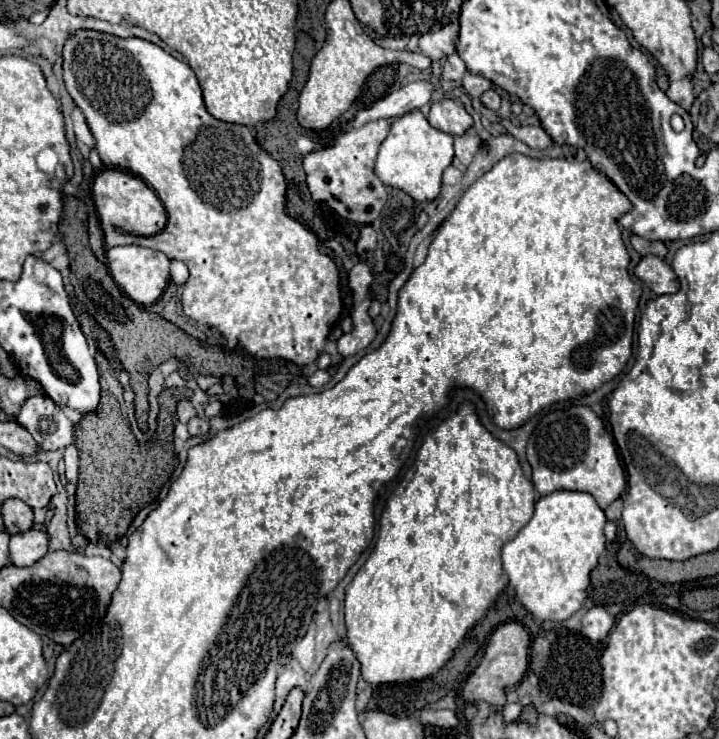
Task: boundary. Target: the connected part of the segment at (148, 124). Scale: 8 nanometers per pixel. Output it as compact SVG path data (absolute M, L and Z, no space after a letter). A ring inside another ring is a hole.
M78 29L76 33L70 33L68 39L64 41L64 49L62 49L62 75L64 75L64 83L66 83L70 97L74 99L74 103L82 109L82 113L86 117L86 123L88 123L94 139L96 139L96 151L100 155L102 163L106 167L126 169L126 171L138 175L142 181L146 181L156 191L156 195L160 197L160 201L164 203L164 209L168 213L166 227L160 233L150 235L150 237L136 237L136 235L122 233L122 231L112 233L110 225L102 225L104 247L112 249L116 245L142 245L142 247L150 247L154 251L164 253L168 259L184 261L190 269L190 277L188 277L188 281L184 285L184 293L182 293L184 313L198 323L206 323L206 325L220 329L220 333L228 339L230 349L238 347L238 349L242 349L254 357L286 359L286 361L292 361L296 365L308 365L308 363L316 361L318 355L322 353L324 345L326 345L326 337L330 333L330 327L336 323L336 319L342 311L340 271L328 255L318 251L316 235L286 215L286 179L282 175L282 169L280 169L276 159L272 159L264 149L260 149L260 145L252 137L250 129L246 125L238 125L238 123L222 123L216 117L212 117L204 107L202 89L198 85L194 71L188 67L188 63L172 57L170 53L160 49L158 45L144 41L144 39L138 39L138 37L122 39L116 35L90 31L90 29Z

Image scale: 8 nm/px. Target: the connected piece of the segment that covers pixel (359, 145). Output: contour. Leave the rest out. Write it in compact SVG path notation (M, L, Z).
M386 119L366 123L360 129L348 129L336 135L332 145L324 145L304 157L304 171L314 201L328 203L340 217L350 221L374 221L386 205L386 187L374 175L374 161L380 143L386 139L390 123Z

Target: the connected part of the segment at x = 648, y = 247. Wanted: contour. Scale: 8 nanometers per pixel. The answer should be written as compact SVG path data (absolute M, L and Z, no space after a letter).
M634 235L634 237L630 239L630 243L632 243L632 247L634 247L640 255L656 255L656 257L660 257L660 259L666 257L666 245L664 245L662 241L646 241L646 239Z

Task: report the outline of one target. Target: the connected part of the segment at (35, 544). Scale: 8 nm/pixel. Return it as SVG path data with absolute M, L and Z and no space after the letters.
M28 529L24 533L12 535L10 539L10 563L18 567L34 565L48 553L50 535L44 529Z

